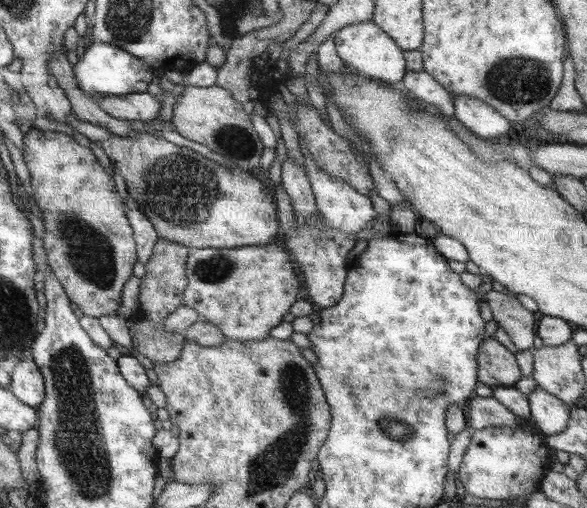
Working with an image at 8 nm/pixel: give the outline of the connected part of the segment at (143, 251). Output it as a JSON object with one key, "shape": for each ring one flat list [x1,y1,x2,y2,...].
{"shape":[[128,194,125,206,129,208,128,218,132,221,133,232,136,232,140,262,145,265,149,262,149,258,153,254,153,248,155,248,155,242,159,240,160,236,157,234,151,220,147,219,143,212,138,210,139,204,135,202,135,198,131,194]]}

